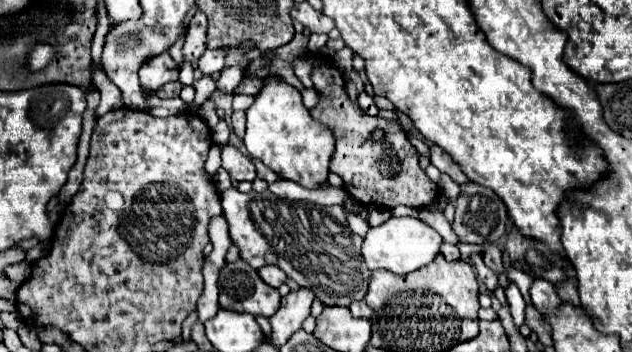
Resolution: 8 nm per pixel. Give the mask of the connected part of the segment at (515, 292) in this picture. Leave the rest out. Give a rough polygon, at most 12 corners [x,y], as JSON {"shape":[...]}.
{"shape":[[509,280],[505,295],[517,329],[525,322],[525,301]]}

